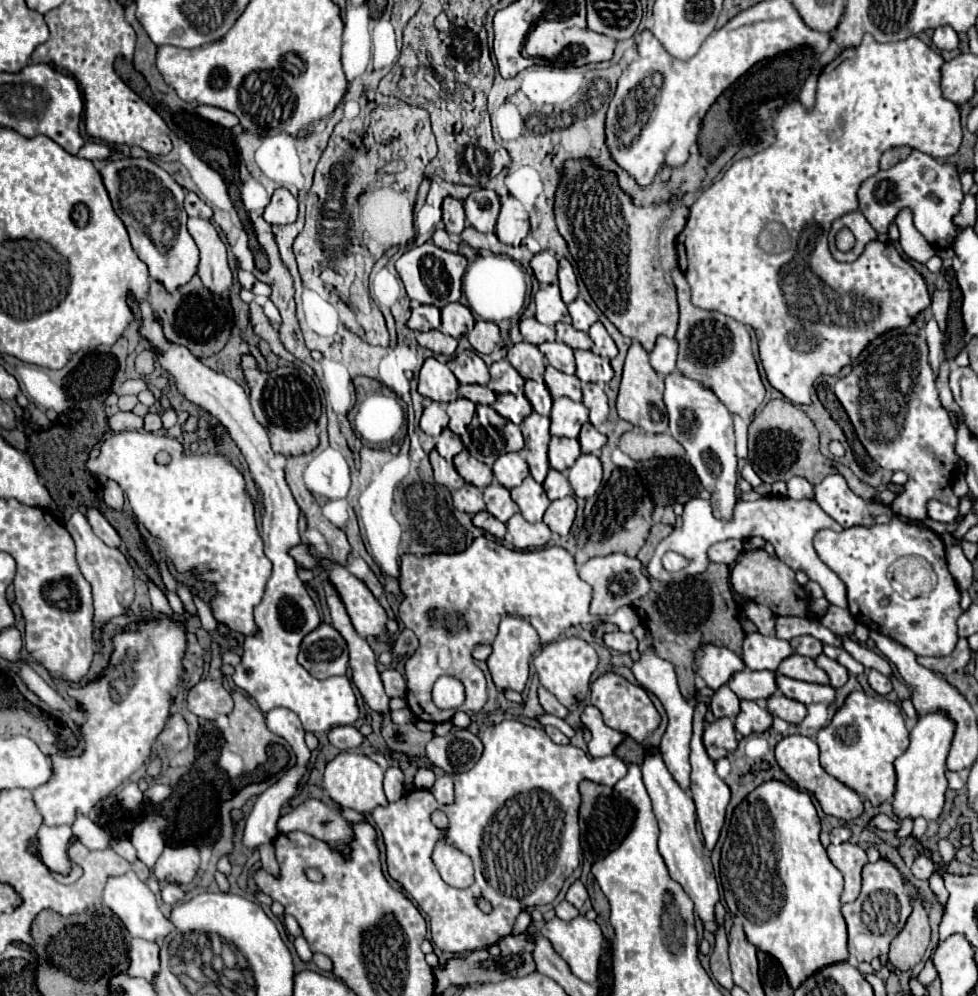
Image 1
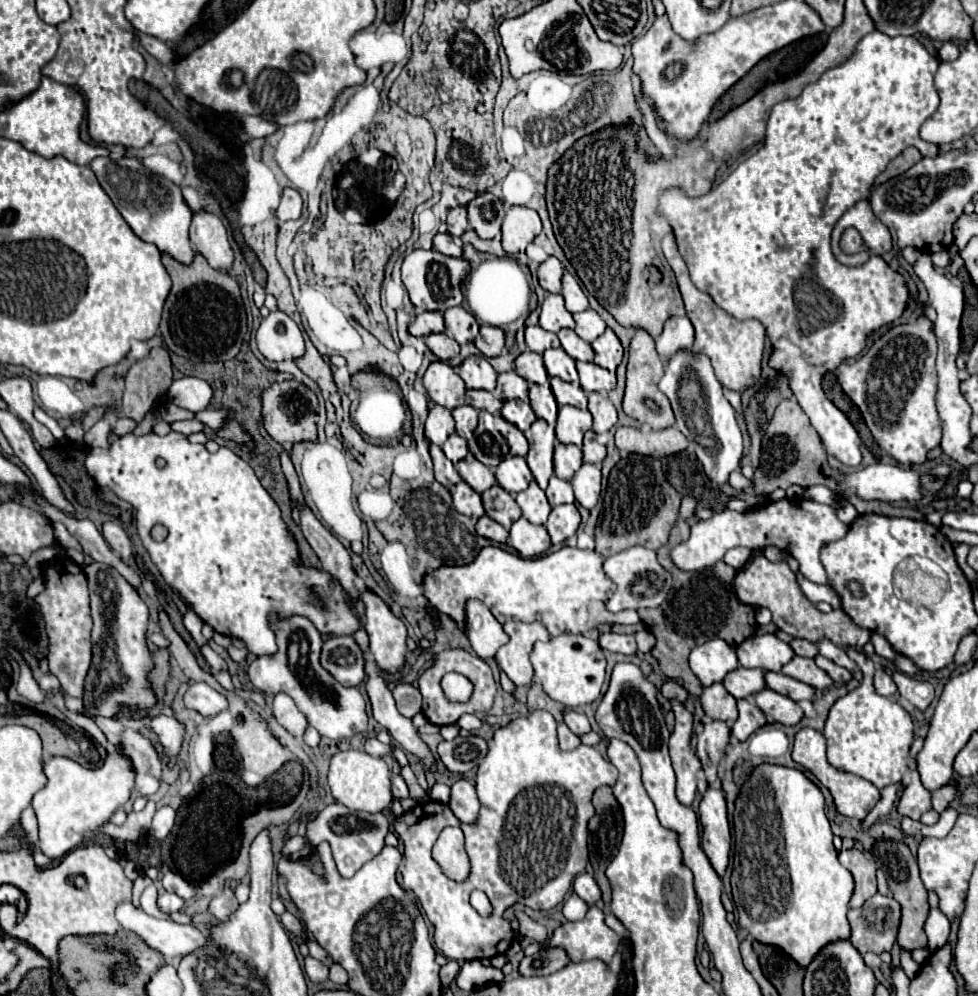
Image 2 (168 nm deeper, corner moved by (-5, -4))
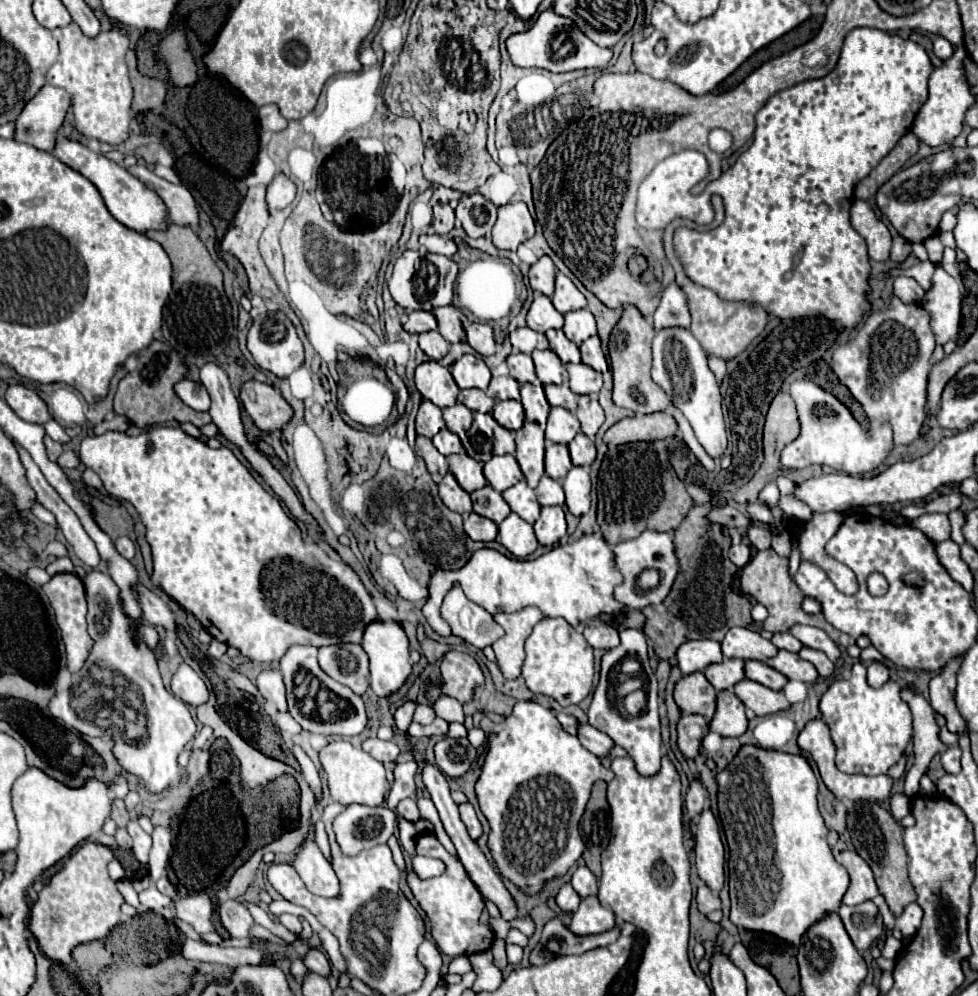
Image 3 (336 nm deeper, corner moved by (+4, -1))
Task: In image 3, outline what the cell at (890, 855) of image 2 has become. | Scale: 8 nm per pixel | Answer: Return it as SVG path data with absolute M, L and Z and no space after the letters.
M859 800L859 802L853 802L847 810L847 830L851 836L853 848L875 872L879 892L885 896L891 912L901 914L901 910L909 902L915 902L915 898L917 898L915 890L907 878L907 852L905 852L905 844L903 844L901 826L891 816L891 812L885 810L879 802Z

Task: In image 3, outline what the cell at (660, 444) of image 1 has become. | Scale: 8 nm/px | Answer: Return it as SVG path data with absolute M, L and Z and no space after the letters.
M653 412L647 416L631 416L613 424L605 436L605 444L629 444L629 442L649 442L649 440L665 440L677 434L677 422L671 412Z

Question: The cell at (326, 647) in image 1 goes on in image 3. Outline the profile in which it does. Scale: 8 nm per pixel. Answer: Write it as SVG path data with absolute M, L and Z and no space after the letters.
M335 644L319 648L319 666L333 680L363 696L369 688L369 656L357 644Z

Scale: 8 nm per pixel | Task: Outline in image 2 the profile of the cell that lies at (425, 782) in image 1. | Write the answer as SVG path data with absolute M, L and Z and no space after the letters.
M434 783L434 787L430 789L430 799L434 801L440 801L440 803L448 803L448 797L450 797L450 787L444 785L444 783Z

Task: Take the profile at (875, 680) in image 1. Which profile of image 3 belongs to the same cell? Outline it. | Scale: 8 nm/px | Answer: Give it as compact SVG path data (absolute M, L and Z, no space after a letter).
M871 662L867 668L867 682L871 688L881 688L889 680L889 668L883 662Z

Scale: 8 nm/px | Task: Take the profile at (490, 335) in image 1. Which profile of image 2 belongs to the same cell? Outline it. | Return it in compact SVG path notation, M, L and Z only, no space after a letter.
M484 325L484 327L480 327L480 333L474 339L474 345L480 349L482 355L498 357L504 349L504 331L500 327Z

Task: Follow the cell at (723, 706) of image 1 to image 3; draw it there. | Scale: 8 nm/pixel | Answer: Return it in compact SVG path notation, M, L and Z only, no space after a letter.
M703 672L683 676L675 684L673 696L683 714L701 714L707 720L711 720L715 714L717 690L707 682Z

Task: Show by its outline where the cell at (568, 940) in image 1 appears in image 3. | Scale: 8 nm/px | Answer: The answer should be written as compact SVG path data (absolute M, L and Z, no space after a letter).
M587 896L581 900L579 910L573 914L571 932L575 934L599 934L615 926L615 914L611 908L603 906L597 896Z

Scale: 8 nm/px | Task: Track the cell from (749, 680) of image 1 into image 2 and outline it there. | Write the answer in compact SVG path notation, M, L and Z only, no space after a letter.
M738 667L730 671L722 683L736 699L748 699L766 689L766 679L762 669Z

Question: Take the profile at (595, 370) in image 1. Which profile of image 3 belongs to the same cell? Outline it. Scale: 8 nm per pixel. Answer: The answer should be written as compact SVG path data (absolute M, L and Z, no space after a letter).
M567 364L567 372L571 378L571 390L575 394L597 394L603 386L601 374L585 364Z

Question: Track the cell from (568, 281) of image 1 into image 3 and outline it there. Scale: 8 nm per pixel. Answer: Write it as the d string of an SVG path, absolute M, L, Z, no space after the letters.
M557 274L557 280L555 280L555 294L551 296L551 302L553 306L561 312L561 314L567 314L567 312L573 312L573 310L581 310L587 306L587 300L585 296L577 290L577 286L565 276L565 274Z

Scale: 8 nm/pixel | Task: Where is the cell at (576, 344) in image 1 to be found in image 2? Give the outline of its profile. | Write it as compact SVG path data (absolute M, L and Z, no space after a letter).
M560 329L558 331L562 349L576 361L592 361L594 359L594 349L590 343L580 339L572 329Z

